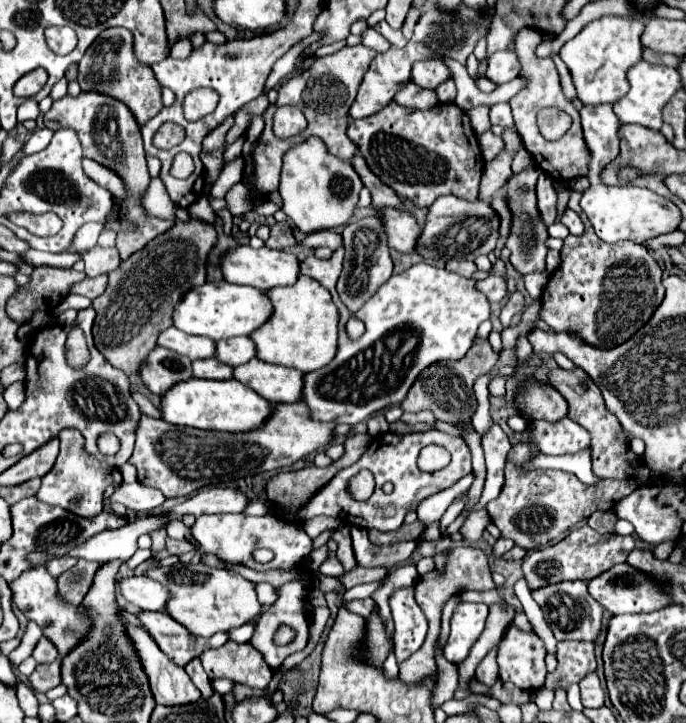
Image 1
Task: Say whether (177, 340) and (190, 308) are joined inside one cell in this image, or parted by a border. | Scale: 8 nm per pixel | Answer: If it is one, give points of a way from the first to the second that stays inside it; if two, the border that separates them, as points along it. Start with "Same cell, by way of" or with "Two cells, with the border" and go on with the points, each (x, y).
Two cells, with the border (173, 326), (175, 326), (177, 329), (180, 329), (181, 331), (184, 331), (185, 333), (190, 333), (196, 336), (209, 337), (210, 340), (216, 342)

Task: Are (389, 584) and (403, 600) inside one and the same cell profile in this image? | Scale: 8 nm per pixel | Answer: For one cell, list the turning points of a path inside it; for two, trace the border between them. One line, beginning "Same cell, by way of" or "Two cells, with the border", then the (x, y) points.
Two cells, with the border (392, 635), (394, 634), (394, 623), (392, 622), (392, 613), (389, 605), (390, 596), (393, 595), (393, 593), (396, 593), (398, 590), (413, 587)

